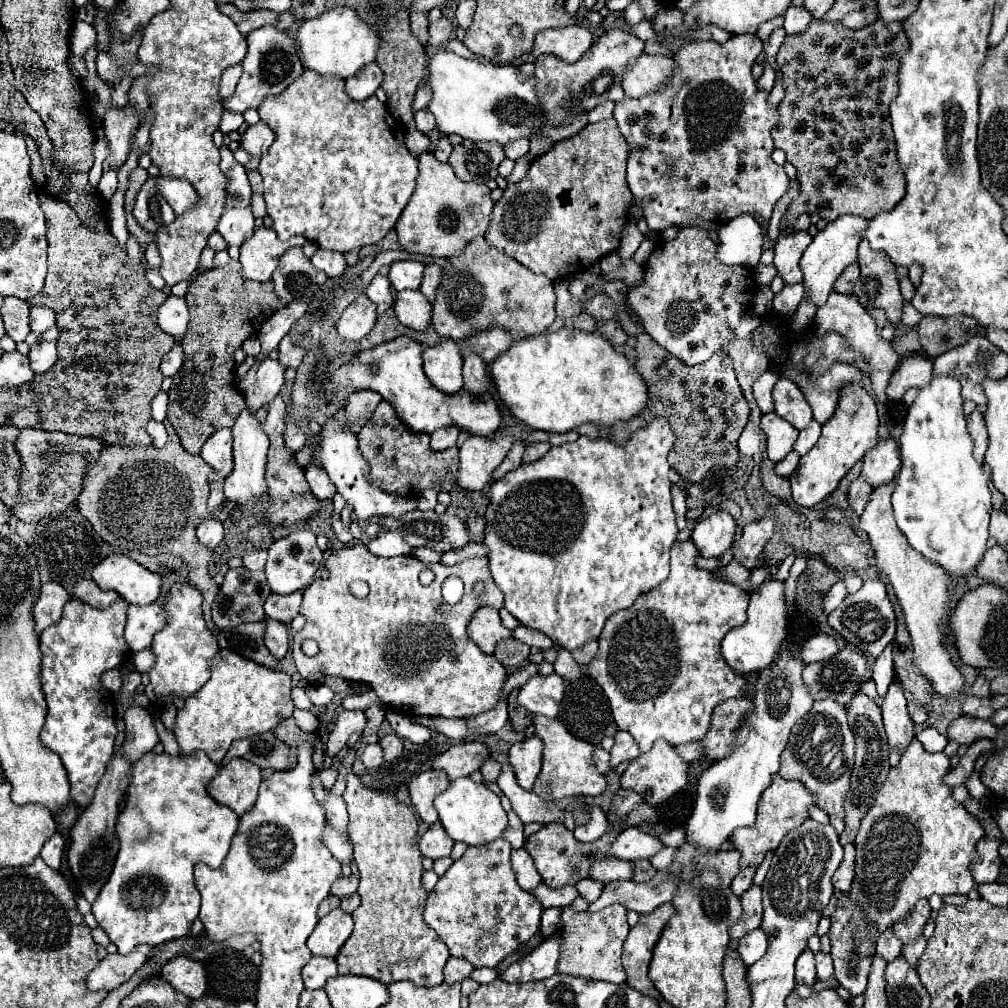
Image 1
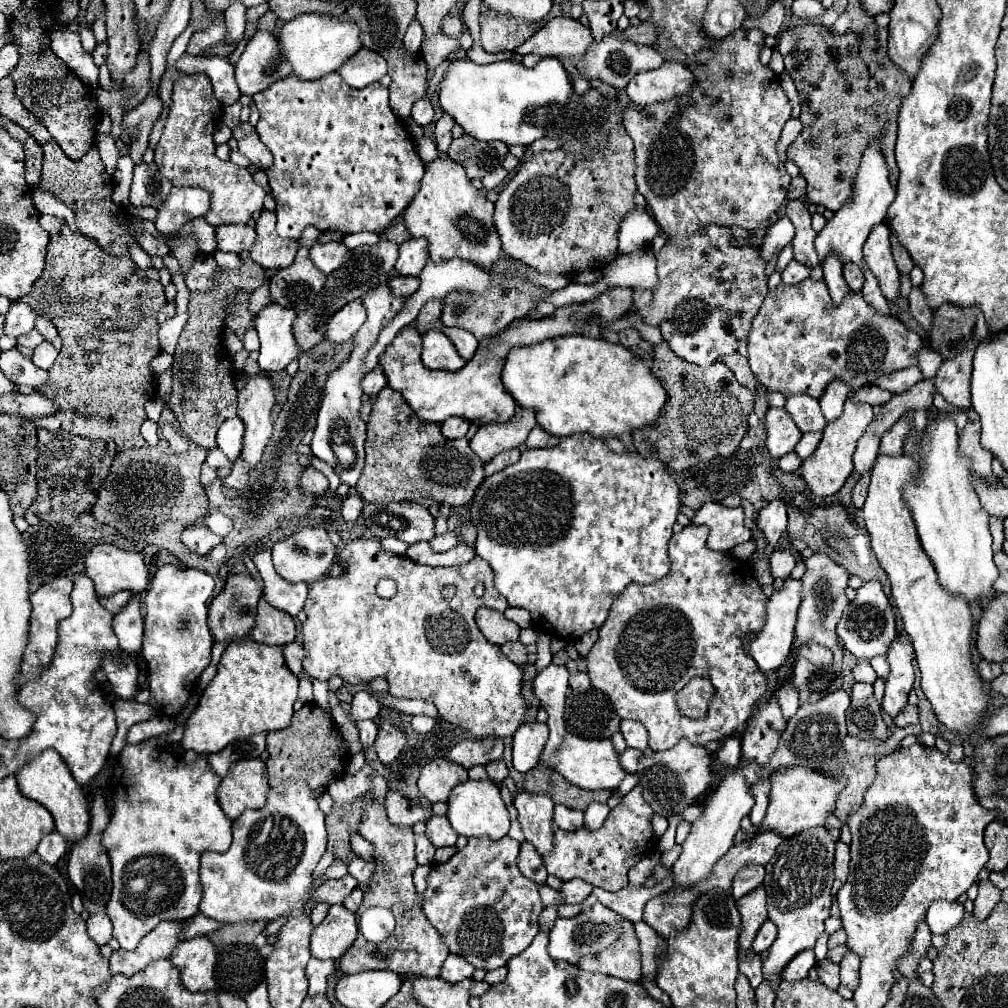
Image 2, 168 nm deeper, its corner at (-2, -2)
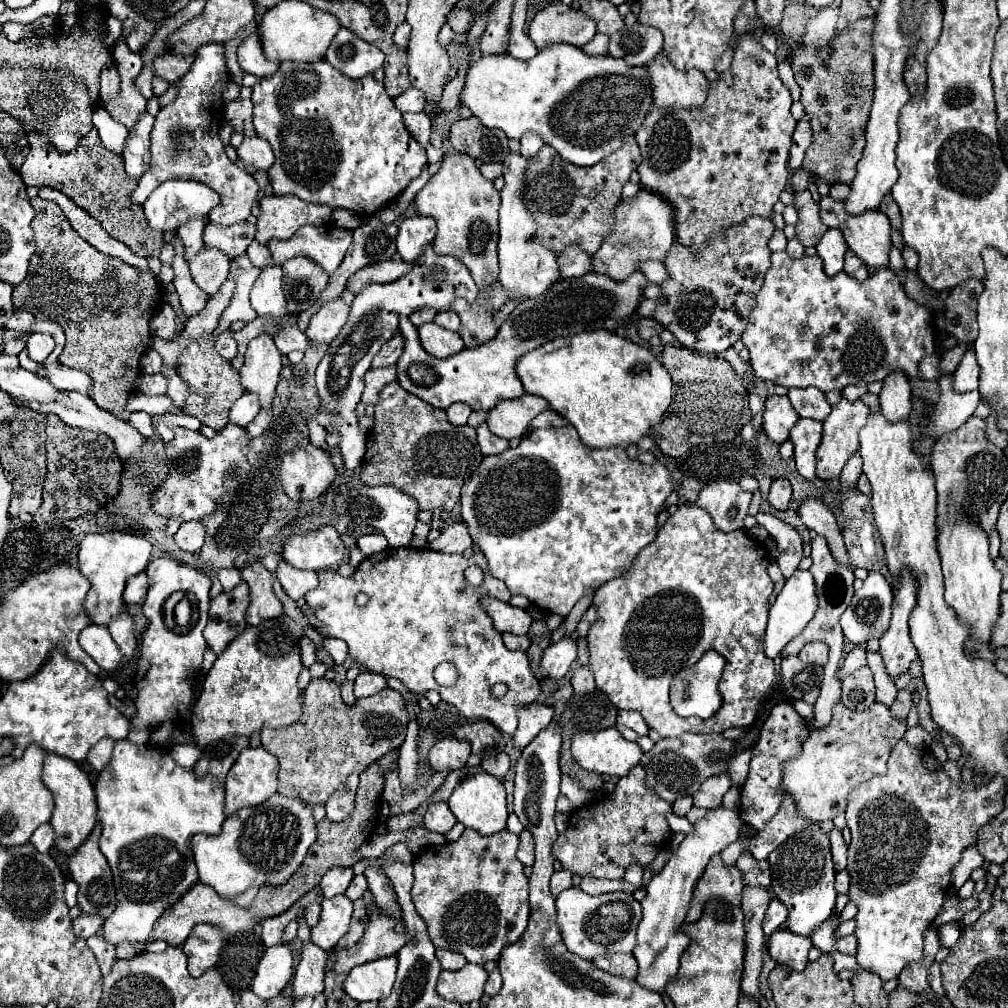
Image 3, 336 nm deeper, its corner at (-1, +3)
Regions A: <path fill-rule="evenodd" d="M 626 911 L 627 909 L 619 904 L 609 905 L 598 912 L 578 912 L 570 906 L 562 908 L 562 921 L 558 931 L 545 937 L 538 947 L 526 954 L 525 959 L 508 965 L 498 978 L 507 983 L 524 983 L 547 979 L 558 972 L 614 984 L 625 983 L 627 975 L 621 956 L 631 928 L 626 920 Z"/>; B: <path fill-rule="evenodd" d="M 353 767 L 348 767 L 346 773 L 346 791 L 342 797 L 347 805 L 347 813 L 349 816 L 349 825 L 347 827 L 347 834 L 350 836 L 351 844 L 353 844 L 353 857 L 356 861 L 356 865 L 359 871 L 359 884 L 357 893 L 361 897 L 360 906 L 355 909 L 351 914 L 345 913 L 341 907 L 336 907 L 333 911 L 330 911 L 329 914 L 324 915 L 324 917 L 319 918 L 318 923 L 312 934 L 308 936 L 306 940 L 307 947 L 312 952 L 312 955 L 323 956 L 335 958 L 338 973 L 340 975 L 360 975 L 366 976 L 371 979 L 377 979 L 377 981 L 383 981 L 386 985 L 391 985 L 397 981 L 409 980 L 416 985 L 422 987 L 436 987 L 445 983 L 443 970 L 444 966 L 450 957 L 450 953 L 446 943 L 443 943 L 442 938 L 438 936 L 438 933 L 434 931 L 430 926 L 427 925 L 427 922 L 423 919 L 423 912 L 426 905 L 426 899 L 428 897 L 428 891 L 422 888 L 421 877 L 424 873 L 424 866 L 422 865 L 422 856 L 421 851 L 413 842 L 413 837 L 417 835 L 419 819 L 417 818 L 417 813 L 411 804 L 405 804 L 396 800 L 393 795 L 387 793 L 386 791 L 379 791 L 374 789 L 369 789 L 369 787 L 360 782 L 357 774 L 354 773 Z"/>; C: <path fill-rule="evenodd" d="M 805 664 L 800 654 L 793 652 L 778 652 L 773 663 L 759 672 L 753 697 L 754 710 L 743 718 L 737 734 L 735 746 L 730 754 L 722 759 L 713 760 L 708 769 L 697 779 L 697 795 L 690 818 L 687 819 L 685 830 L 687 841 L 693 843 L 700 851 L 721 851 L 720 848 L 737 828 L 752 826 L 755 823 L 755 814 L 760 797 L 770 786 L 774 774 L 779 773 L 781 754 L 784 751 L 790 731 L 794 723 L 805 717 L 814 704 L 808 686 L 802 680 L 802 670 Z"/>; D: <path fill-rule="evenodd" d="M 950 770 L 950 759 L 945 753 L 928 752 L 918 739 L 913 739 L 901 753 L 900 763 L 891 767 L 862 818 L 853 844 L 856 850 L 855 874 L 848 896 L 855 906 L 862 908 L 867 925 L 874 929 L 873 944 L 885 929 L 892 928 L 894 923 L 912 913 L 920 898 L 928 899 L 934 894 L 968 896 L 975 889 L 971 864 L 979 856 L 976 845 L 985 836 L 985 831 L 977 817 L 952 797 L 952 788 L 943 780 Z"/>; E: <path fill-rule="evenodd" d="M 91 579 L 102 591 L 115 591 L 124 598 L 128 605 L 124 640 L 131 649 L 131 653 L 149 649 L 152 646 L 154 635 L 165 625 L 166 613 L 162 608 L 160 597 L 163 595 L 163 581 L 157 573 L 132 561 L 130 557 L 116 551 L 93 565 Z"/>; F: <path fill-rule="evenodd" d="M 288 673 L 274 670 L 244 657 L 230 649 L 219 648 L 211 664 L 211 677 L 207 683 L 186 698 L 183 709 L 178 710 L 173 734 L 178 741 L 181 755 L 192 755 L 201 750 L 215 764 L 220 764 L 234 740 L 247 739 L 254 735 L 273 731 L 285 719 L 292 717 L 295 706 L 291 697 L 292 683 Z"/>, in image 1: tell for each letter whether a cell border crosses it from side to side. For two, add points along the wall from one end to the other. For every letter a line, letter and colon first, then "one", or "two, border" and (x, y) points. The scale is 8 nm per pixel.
A: two, border (557, 932), (559, 931), (563, 935), (560, 956), (556, 966), (557, 971)
B: two, border (351, 914), (353, 921), (352, 930), (335, 957)
C: one
D: one
E: two, border (159, 601), (148, 604), (129, 604)
F: one

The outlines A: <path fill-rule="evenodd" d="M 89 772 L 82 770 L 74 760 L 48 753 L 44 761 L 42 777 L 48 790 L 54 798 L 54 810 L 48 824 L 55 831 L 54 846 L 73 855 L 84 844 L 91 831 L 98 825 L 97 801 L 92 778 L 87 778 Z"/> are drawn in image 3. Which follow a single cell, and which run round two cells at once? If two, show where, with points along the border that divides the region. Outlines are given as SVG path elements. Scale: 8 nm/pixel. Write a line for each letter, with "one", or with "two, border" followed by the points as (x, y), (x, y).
A: one

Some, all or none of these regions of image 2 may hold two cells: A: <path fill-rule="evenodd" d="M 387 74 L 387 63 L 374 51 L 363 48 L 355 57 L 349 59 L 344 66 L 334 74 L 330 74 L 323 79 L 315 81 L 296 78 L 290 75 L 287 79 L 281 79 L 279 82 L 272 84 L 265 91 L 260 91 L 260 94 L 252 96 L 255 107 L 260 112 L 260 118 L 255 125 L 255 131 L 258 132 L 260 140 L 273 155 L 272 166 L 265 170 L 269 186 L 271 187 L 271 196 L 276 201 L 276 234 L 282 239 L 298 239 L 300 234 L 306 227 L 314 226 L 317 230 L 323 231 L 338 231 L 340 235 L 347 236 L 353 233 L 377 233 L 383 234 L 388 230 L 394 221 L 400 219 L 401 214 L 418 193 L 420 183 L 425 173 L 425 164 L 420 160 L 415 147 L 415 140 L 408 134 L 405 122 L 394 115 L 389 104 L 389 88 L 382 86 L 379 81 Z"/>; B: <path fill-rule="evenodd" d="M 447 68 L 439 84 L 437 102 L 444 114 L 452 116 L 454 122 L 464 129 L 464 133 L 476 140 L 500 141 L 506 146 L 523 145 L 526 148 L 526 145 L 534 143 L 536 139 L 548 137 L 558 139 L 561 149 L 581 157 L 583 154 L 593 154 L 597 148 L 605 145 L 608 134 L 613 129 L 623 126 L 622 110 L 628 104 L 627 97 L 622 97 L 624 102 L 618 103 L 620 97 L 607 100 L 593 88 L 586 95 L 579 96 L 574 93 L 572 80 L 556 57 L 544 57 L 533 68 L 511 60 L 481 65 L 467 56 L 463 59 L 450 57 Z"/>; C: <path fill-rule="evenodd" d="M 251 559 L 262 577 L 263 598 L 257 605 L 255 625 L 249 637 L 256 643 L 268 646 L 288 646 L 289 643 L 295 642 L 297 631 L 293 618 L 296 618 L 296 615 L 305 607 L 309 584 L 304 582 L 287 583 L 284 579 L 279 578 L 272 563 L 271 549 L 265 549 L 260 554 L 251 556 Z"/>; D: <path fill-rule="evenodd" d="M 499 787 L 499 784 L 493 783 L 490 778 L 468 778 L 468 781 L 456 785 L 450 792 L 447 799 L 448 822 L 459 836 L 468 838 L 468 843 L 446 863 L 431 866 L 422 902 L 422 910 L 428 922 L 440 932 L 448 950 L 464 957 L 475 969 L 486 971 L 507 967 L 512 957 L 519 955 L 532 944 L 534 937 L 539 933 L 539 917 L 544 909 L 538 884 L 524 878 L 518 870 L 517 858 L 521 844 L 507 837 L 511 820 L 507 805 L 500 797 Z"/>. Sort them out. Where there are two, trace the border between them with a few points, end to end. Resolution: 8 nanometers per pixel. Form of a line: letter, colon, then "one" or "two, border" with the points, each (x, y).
A: two, border (337, 72), (355, 88), (362, 88), (372, 82), (378, 82)
B: one
C: two, border (263, 597), (275, 608), (293, 617)
D: two, border (506, 836), (504, 835), (499, 839), (487, 836), (471, 836), (468, 838)

